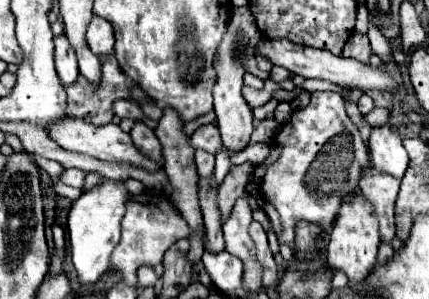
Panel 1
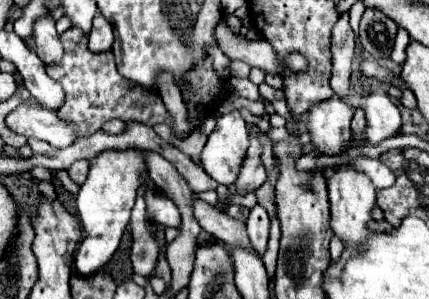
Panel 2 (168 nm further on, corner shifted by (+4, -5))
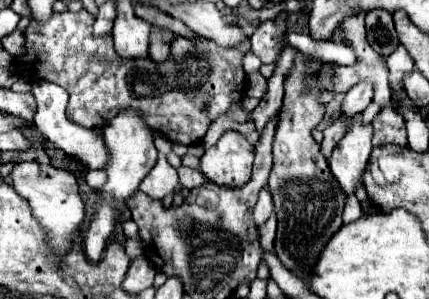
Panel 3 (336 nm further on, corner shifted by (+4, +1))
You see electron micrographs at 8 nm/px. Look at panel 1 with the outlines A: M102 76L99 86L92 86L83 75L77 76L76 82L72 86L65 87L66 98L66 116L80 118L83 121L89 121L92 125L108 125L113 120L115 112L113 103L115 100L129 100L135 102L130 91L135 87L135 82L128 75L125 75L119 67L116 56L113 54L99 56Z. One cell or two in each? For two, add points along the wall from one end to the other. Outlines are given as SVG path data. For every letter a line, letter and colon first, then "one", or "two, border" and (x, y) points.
A: one

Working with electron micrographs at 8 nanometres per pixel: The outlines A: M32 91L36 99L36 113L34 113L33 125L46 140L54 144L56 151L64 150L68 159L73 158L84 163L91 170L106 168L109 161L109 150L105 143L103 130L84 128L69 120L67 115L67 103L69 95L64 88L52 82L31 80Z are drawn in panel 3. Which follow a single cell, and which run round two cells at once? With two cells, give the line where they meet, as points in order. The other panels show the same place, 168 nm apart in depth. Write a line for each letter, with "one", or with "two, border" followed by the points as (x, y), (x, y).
A: one

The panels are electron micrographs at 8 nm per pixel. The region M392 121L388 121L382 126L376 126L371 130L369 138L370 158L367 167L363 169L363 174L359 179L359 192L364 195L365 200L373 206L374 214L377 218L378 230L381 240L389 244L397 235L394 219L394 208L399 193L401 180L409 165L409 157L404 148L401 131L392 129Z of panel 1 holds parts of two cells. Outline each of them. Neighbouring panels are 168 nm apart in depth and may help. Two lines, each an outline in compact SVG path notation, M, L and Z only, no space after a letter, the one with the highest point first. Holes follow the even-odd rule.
M392 121L371 130L369 152L373 166L377 170L390 174L393 178L402 180L409 165L409 157L404 148L401 131L392 129Z
M371 157L359 179L359 192L373 206L381 240L389 244L397 235L394 208L400 184L401 180L377 170L376 166L373 166Z

